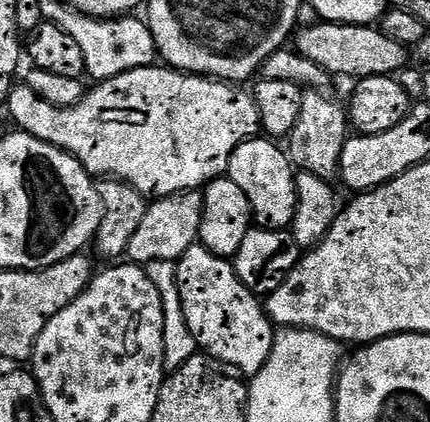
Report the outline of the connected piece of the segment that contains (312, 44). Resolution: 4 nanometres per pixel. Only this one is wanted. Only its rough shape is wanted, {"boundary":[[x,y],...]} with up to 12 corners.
{"boundary":[[336,21],[298,30],[293,48],[336,78],[390,77],[408,46],[382,28]]}

